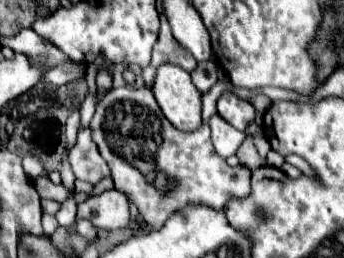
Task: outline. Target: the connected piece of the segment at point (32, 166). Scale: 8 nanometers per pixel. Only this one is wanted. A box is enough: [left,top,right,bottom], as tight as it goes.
[23,155,47,179]

